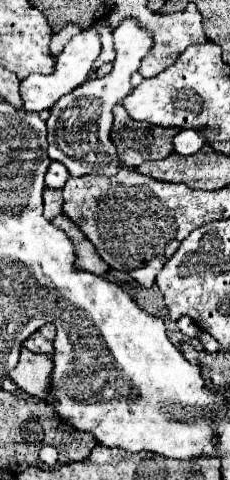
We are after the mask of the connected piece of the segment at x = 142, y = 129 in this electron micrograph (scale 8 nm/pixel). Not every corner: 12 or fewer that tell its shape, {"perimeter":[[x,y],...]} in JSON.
{"perimeter":[[133,121],[115,127],[111,139],[121,161],[137,167],[143,161],[173,153],[177,129]]}

